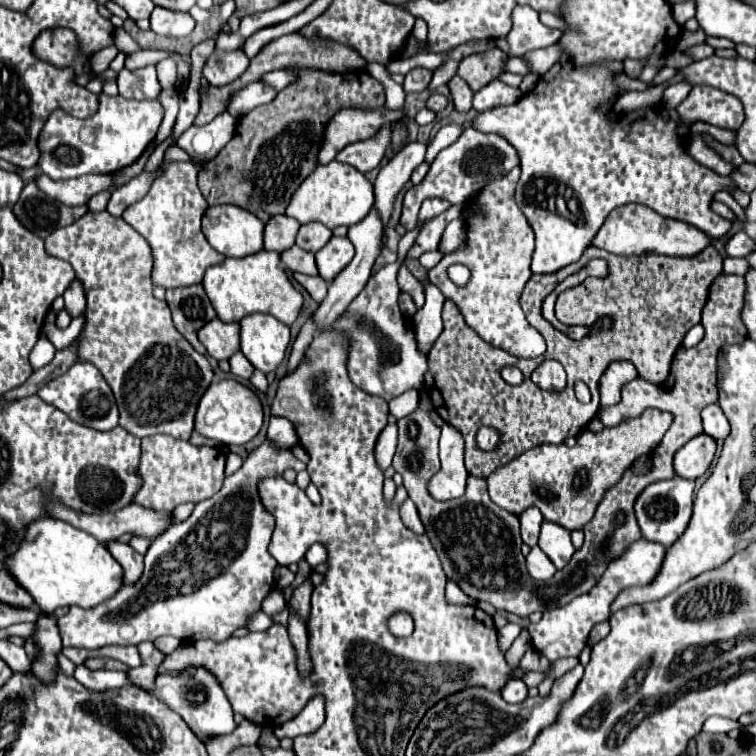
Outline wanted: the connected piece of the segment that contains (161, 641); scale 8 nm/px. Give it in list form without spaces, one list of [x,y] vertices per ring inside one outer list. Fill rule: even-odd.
[[[162,636],[158,640],[154,640],[154,646],[162,652],[162,654],[170,654],[180,642],[174,638],[174,636]]]

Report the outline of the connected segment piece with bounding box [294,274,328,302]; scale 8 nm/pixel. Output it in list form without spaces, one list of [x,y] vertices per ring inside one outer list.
[[[294,274],[294,280],[296,280],[298,284],[302,284],[302,286],[306,288],[306,292],[308,292],[316,302],[322,302],[322,300],[324,300],[324,296],[326,296],[326,292],[328,292],[328,284],[326,284],[320,276],[312,278],[312,276],[306,276],[306,274]]]

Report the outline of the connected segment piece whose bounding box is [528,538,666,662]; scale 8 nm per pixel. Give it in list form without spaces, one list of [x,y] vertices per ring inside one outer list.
[[[644,538],[630,544],[630,548],[626,548],[626,552],[622,552],[622,556],[618,556],[618,560],[612,560],[608,564],[606,572],[602,574],[598,584],[588,594],[578,596],[572,602],[568,602],[566,606],[560,606],[556,610],[546,610],[538,624],[528,626],[534,648],[540,654],[544,654],[550,662],[556,662],[558,658],[578,656],[588,642],[588,634],[590,634],[592,626],[608,620],[610,604],[618,596],[618,592],[622,588],[630,588],[630,586],[646,586],[646,584],[650,584],[650,580],[654,580],[654,576],[658,574],[658,568],[662,566],[664,552],[666,552],[666,548],[662,544],[648,542]]]

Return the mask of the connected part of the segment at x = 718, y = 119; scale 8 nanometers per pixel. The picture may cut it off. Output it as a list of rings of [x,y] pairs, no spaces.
[[[694,86],[688,98],[678,104],[676,112],[684,126],[706,122],[718,128],[740,128],[744,122],[742,102],[712,86]]]

